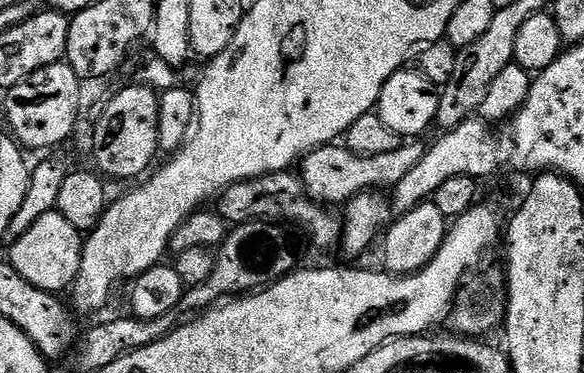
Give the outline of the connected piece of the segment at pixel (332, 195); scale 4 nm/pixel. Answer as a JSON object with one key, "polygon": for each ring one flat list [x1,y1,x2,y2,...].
{"polygon":[[340,143,323,145,321,149,314,149,303,158,298,176,304,183,304,190,313,201,321,202,328,207,340,207,359,193,388,191,402,183,405,175,417,165,418,159,422,159,424,154,425,146,416,144,420,143,402,143,389,154,369,157,356,156]]}

